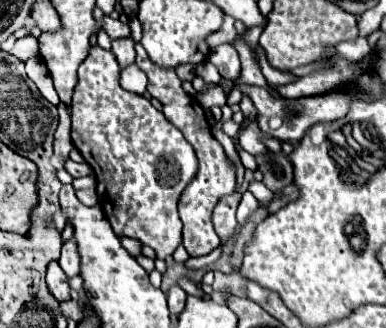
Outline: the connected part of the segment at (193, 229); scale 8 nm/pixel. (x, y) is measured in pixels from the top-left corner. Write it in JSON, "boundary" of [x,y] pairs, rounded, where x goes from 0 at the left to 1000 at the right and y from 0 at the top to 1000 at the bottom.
{"boundary":[[[360,128],[350,134],[350,152],[355,152],[355,183],[350,189],[370,220],[381,220],[381,238],[386,238],[386,287],[422,317],[422,348],[474,402],[484,433],[505,451],[505,470],[510,470],[510,488],[516,488],[516,524],[500,543],[500,555],[490,561],[490,573],[479,573],[479,585],[464,604],[464,659],[469,659],[469,677],[474,677],[474,750],[479,750],[479,762],[490,768],[490,780],[531,780],[552,756],[567,750],[567,720],[562,720],[562,707],[552,695],[547,652],[552,652],[552,634],[562,628],[562,616],[578,598],[609,585],[614,518],[593,494],[578,445],[547,409],[526,329],[516,323],[505,299],[495,299],[474,274],[469,244],[453,226],[453,213],[402,195],[381,171],[376,146]]]}

